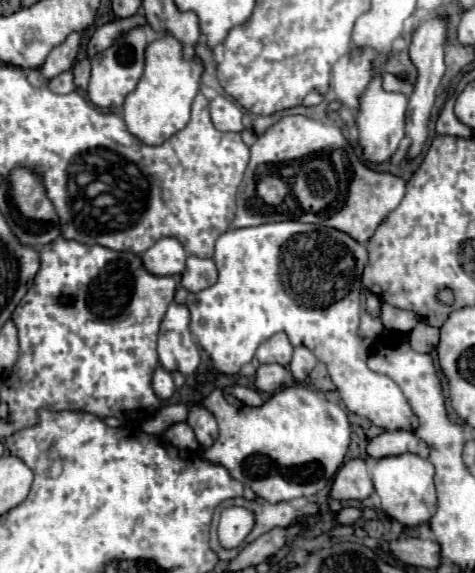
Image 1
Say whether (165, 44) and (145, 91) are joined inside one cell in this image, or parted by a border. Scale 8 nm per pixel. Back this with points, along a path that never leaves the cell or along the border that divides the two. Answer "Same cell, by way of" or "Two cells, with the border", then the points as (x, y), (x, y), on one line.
Same cell, by way of (174, 61), (158, 93)

